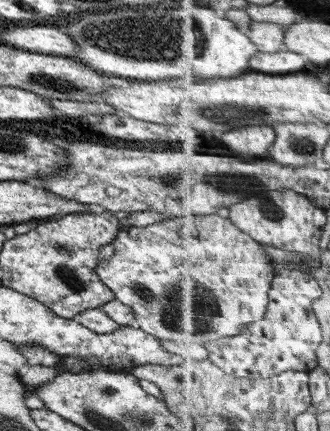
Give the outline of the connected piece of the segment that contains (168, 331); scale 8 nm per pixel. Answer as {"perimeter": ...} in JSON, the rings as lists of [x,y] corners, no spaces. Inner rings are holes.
{"perimeter":[[[217,214],[203,216],[175,217],[152,223],[146,226],[129,226],[120,228],[112,241],[113,254],[105,262],[98,262],[95,273],[98,278],[114,293],[114,298],[126,305],[133,314],[136,327],[152,335],[165,345],[179,347],[185,344],[203,345],[207,341],[219,341],[222,338],[239,334],[247,325],[262,320],[270,305],[270,291],[273,287],[275,273],[270,255],[263,244],[260,244],[251,234],[245,233],[231,219]]]}

